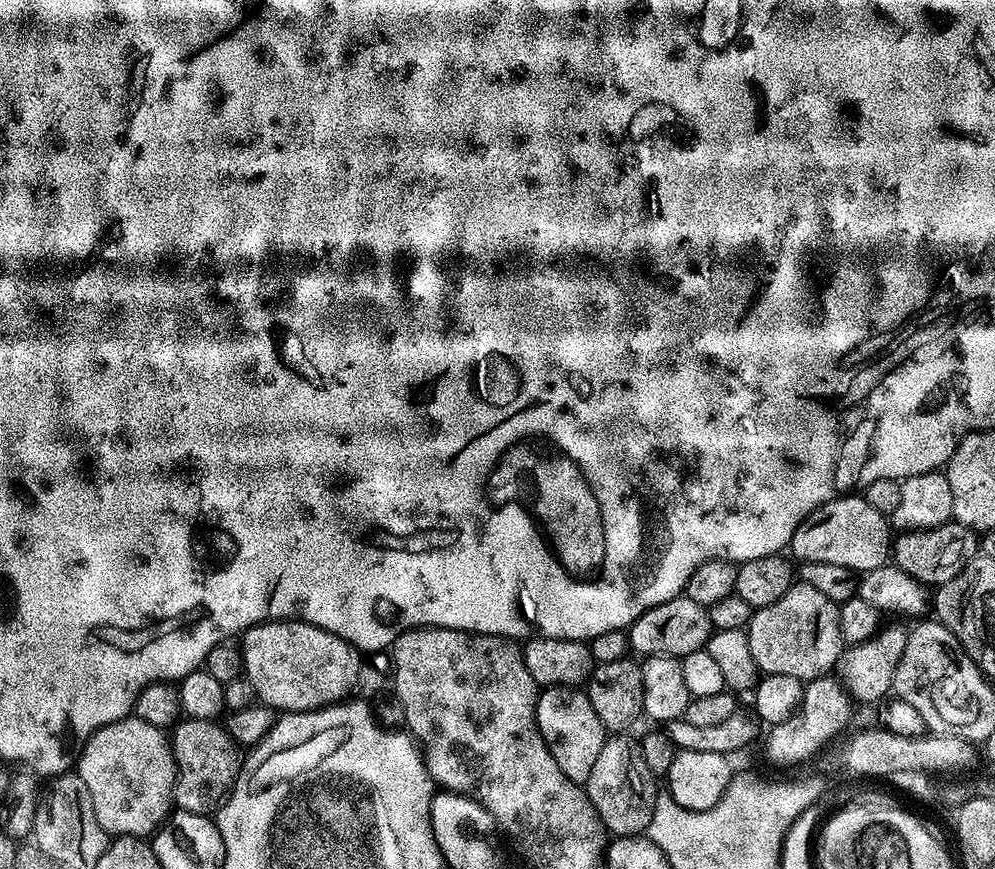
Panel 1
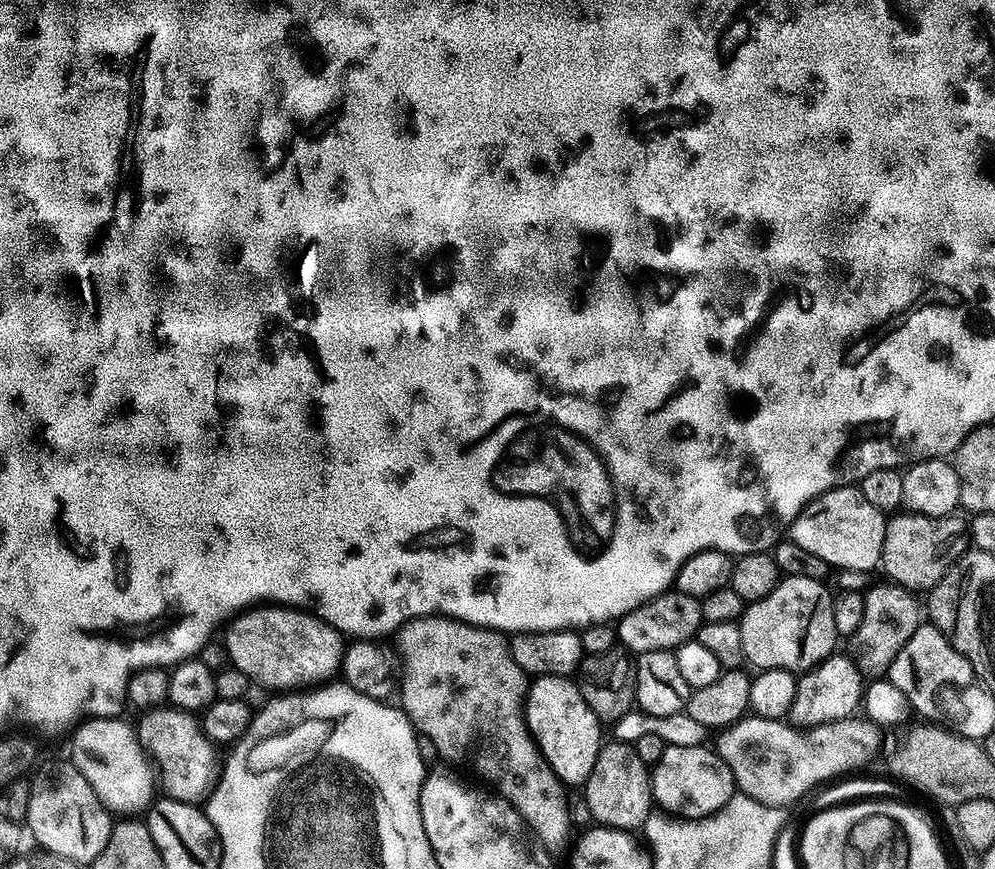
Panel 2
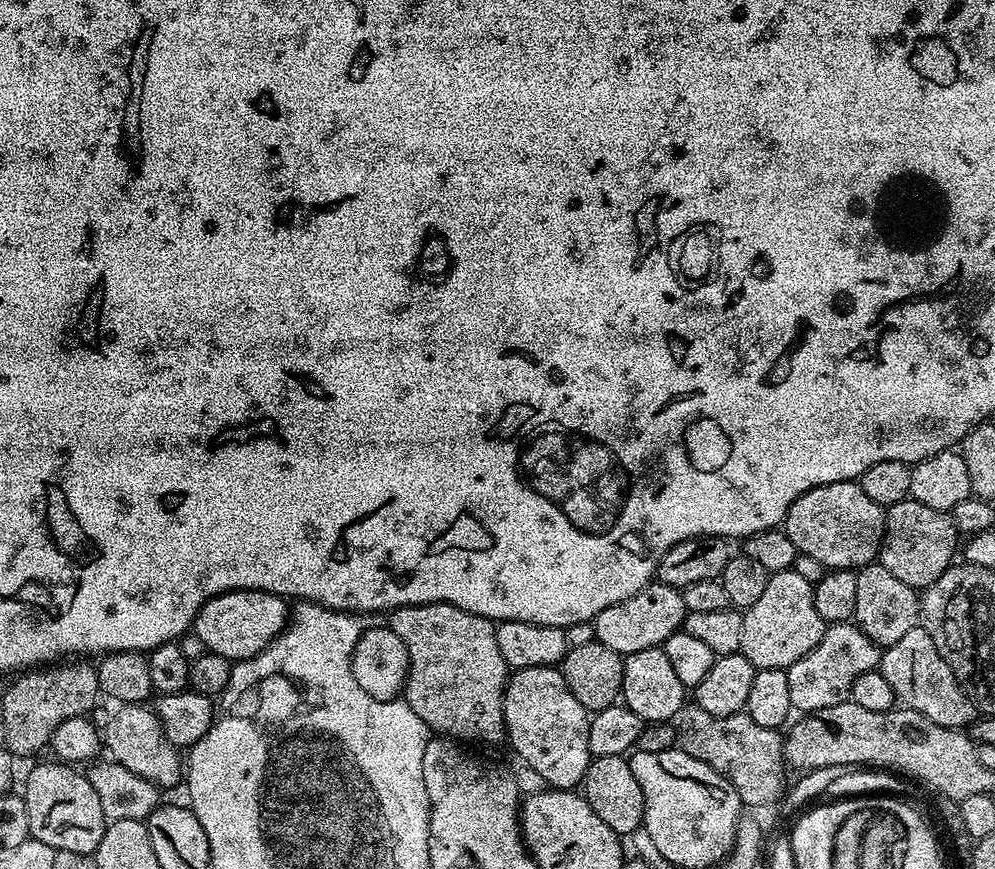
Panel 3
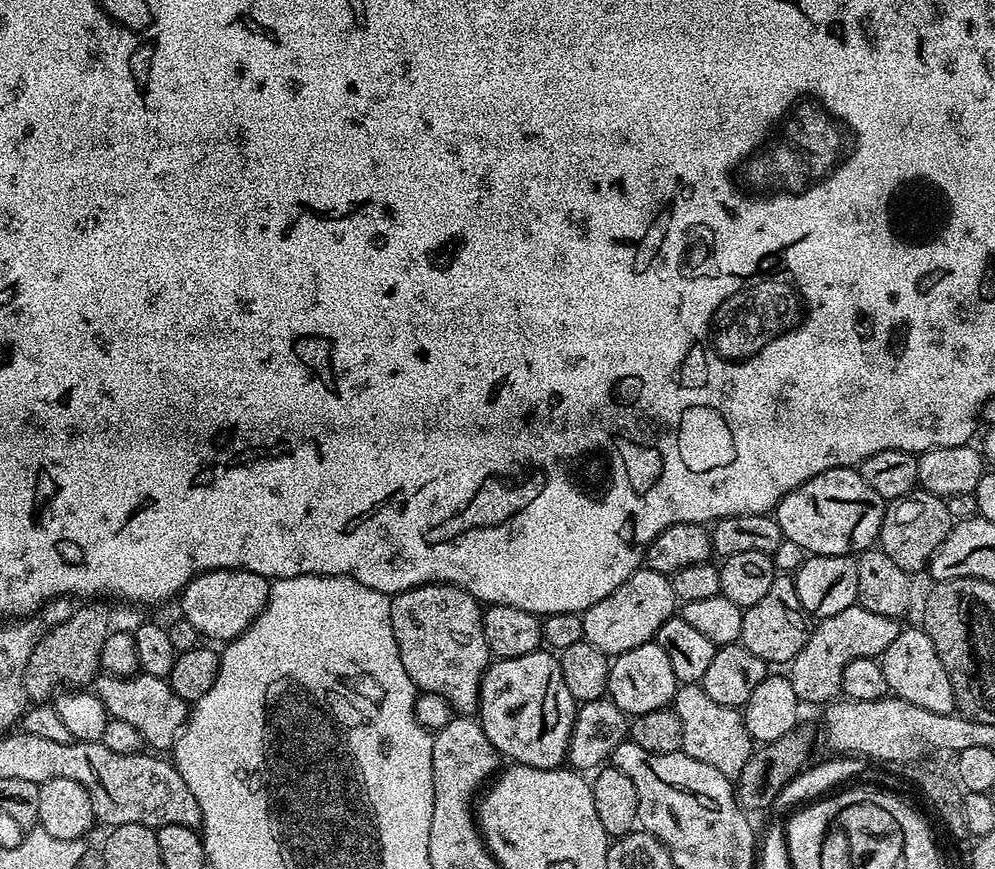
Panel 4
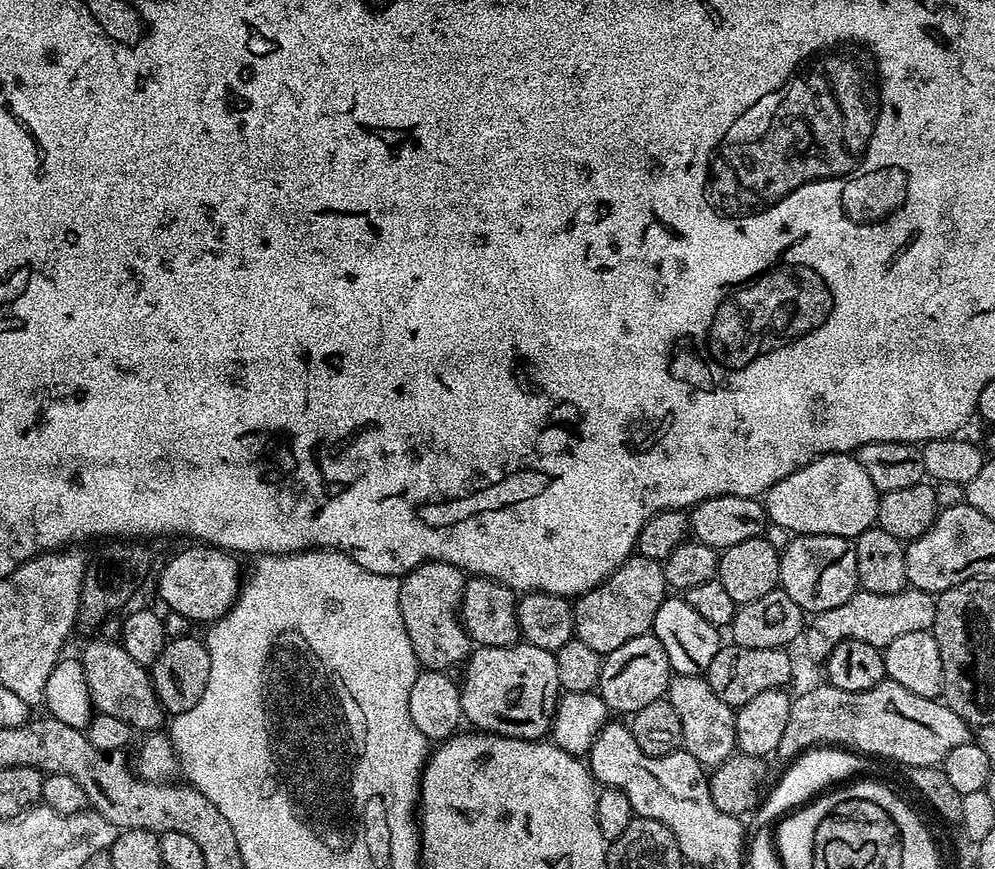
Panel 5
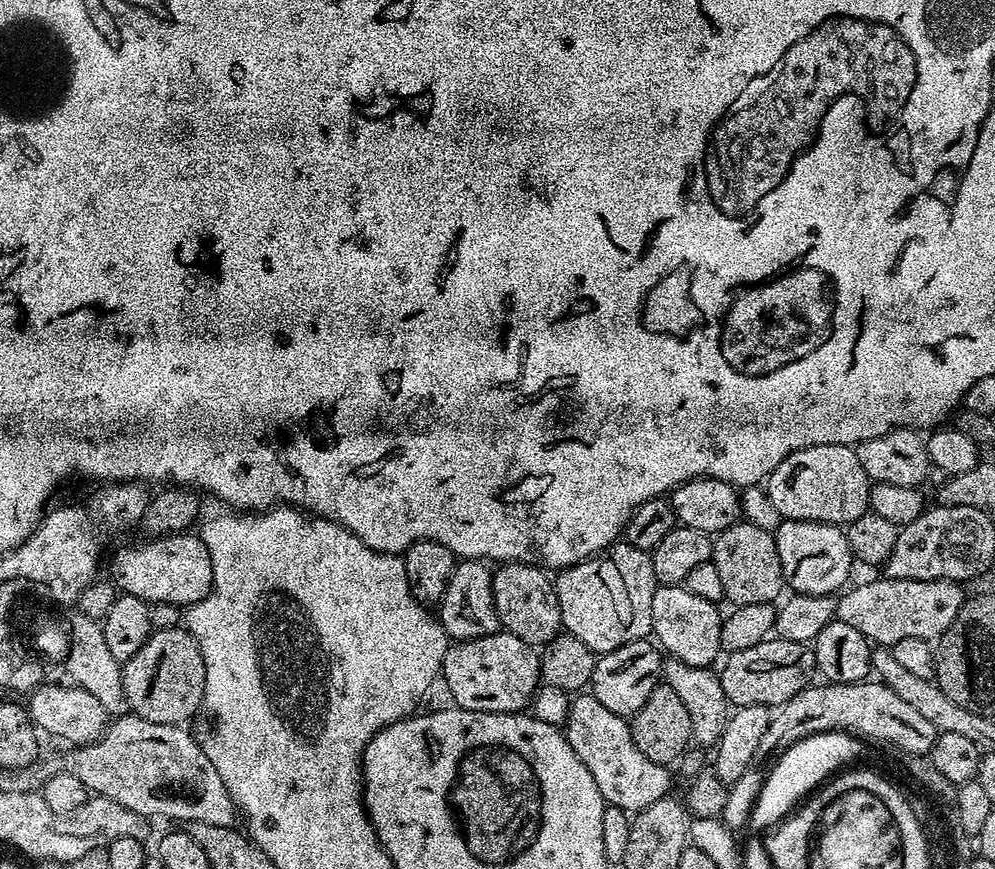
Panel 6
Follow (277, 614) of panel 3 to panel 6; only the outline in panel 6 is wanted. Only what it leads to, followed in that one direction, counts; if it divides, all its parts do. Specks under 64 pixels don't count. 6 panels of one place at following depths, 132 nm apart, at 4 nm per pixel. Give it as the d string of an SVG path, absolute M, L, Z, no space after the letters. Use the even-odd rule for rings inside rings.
M167 534L145 541L137 548L116 552L114 583L121 593L142 598L152 606L187 606L196 604L212 589L210 550L206 550L199 535Z

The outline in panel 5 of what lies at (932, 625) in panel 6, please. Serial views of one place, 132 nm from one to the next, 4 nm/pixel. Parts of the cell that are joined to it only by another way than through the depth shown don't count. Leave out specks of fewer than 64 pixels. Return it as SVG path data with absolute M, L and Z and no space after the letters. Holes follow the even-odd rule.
M914 587L903 588L898 594L874 594L858 590L842 606L834 610L817 612L807 621L802 633L802 645L812 660L827 661L830 650L843 640L870 642L870 646L884 649L902 634L927 632L936 617L936 596Z

